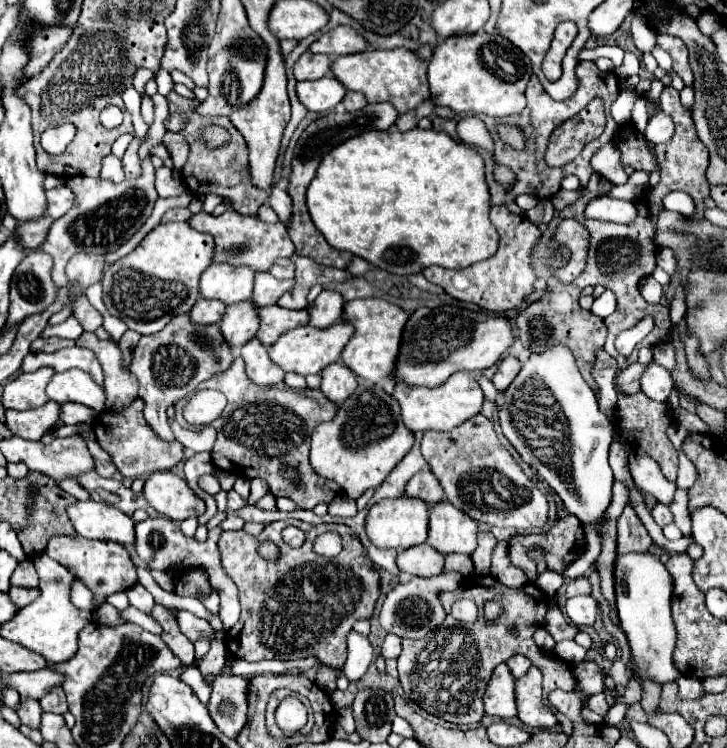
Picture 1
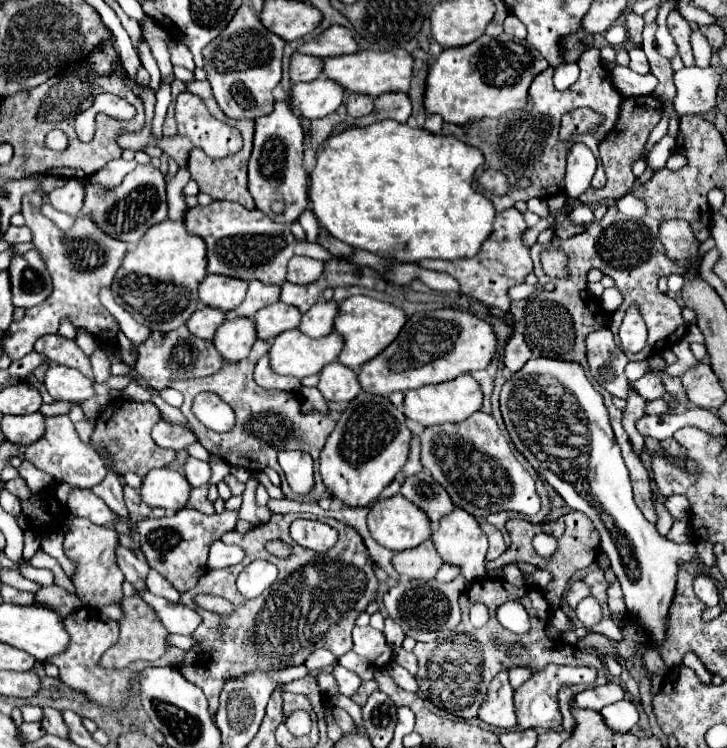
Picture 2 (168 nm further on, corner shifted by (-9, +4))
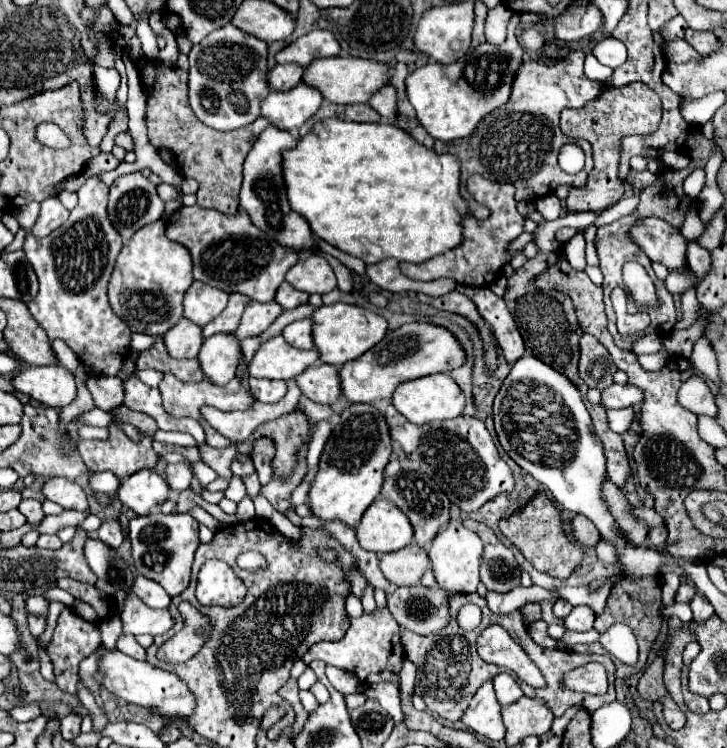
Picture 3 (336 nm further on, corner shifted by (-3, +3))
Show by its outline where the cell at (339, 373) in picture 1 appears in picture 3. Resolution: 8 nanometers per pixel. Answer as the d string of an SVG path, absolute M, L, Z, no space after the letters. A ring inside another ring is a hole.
M315 363L305 373L295 377L297 387L305 397L309 397L315 403L333 405L341 395L341 381L339 381L339 369L327 363Z

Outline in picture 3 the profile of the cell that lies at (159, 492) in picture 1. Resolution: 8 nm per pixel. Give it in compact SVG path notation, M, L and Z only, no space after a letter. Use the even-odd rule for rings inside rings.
M143 469L123 479L117 489L117 499L137 515L149 515L155 505L169 497L169 485L153 469Z

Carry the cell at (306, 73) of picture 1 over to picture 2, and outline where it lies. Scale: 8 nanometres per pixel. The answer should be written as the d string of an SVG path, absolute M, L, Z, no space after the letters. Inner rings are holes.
M295 52L291 56L291 80L297 82L311 82L323 74L323 58L307 56Z

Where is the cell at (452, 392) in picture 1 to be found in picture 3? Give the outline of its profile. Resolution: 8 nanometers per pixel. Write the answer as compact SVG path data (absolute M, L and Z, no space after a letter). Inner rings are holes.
M435 373L429 377L419 377L413 381L405 381L397 385L393 393L393 407L411 423L423 425L427 421L443 421L443 419L455 419L463 413L465 407L465 395L461 393L459 385L453 381L447 373Z

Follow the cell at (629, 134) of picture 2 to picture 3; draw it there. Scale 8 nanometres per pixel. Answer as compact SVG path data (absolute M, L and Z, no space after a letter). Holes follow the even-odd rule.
M625 85L625 87L609 87L601 91L597 99L587 103L583 109L564 109L560 114L560 129L575 139L582 138L591 143L595 155L595 167L587 177L585 187L573 187L565 199L569 211L593 211L599 213L611 205L615 205L625 187L617 177L619 165L619 143L625 135L649 135L657 129L661 121L661 99L647 85ZM637 87L637 89L635 89ZM599 133L599 135L597 135ZM571 205L579 205L581 209L571 209Z

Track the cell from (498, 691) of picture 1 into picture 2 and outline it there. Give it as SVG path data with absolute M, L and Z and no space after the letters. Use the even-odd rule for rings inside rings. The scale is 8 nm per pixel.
M499 672L491 684L487 700L483 702L483 708L479 710L479 718L491 726L497 726L501 730L511 730L517 726L515 706L513 706L513 688L507 680L509 672Z

